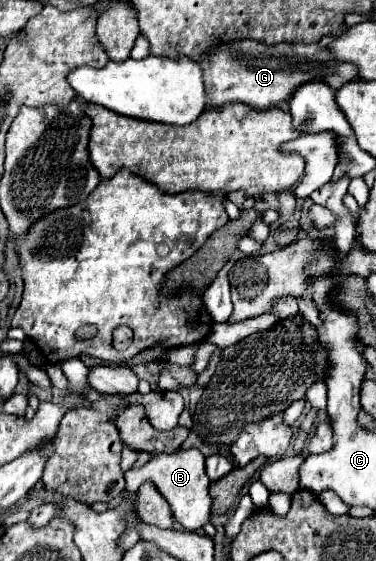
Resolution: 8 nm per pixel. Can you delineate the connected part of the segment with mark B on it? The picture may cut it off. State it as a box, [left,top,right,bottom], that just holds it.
[138,449,212,531]

